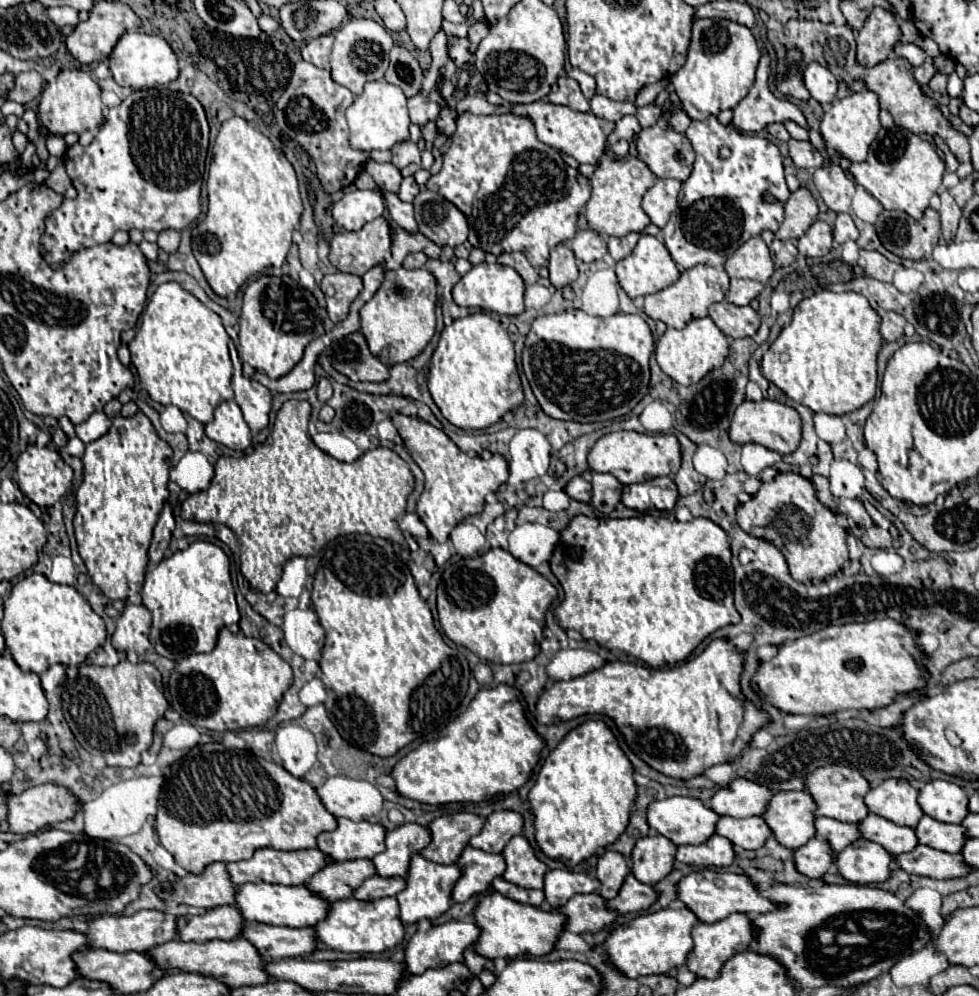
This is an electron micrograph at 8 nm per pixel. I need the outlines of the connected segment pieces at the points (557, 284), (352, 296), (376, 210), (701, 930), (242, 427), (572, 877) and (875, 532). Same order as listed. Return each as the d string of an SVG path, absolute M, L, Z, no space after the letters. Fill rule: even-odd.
M558 244L550 250L550 282L554 288L564 288L566 284L574 282L578 278L578 266L574 252L566 244Z
M326 274L322 280L322 292L328 302L328 316L336 324L348 316L350 304L356 300L356 296L362 292L362 278L354 274Z
M354 190L344 194L332 208L334 222L344 230L358 232L366 222L384 214L384 200L374 190Z
M730 914L722 922L716 924L696 924L692 928L694 948L686 958L686 968L694 972L698 978L718 978L718 966L730 958L730 954L738 954L748 948L752 930L750 930L750 918L746 914Z
M224 402L214 410L214 420L206 424L206 436L232 450L246 450L252 438L236 402Z
M548 870L544 874L544 896L552 908L564 906L574 894L592 894L598 882L592 876L572 870Z
M878 526L868 528L868 532L860 540L868 548L890 548L892 546L892 536L888 534L888 530L882 530Z

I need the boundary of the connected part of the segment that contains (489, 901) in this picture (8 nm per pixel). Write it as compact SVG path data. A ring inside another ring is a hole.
M492 892L484 896L476 908L474 908L474 920L476 926L480 928L480 936L472 944L474 952L494 960L498 956L502 958L532 958L532 956L544 956L554 950L554 942L562 932L562 914L558 912L544 912L534 906L518 904L498 892Z

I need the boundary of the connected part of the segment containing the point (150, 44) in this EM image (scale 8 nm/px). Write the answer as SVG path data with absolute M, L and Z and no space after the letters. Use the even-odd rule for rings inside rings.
M126 32L118 40L118 44L114 46L112 56L110 56L108 62L110 62L110 72L112 72L114 80L120 86L134 88L134 90L154 88L155 86L160 86L160 84L168 84L170 82L168 89L190 94L188 90L184 90L182 76L192 78L192 76L196 76L196 74L202 72L199 69L192 70L192 72L180 70L178 75L178 58L176 58L174 50L170 48L170 44L162 36L150 36L150 34L144 34L144 32Z

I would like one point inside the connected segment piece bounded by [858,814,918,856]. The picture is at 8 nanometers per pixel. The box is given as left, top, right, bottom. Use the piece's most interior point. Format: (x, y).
(896, 839)

